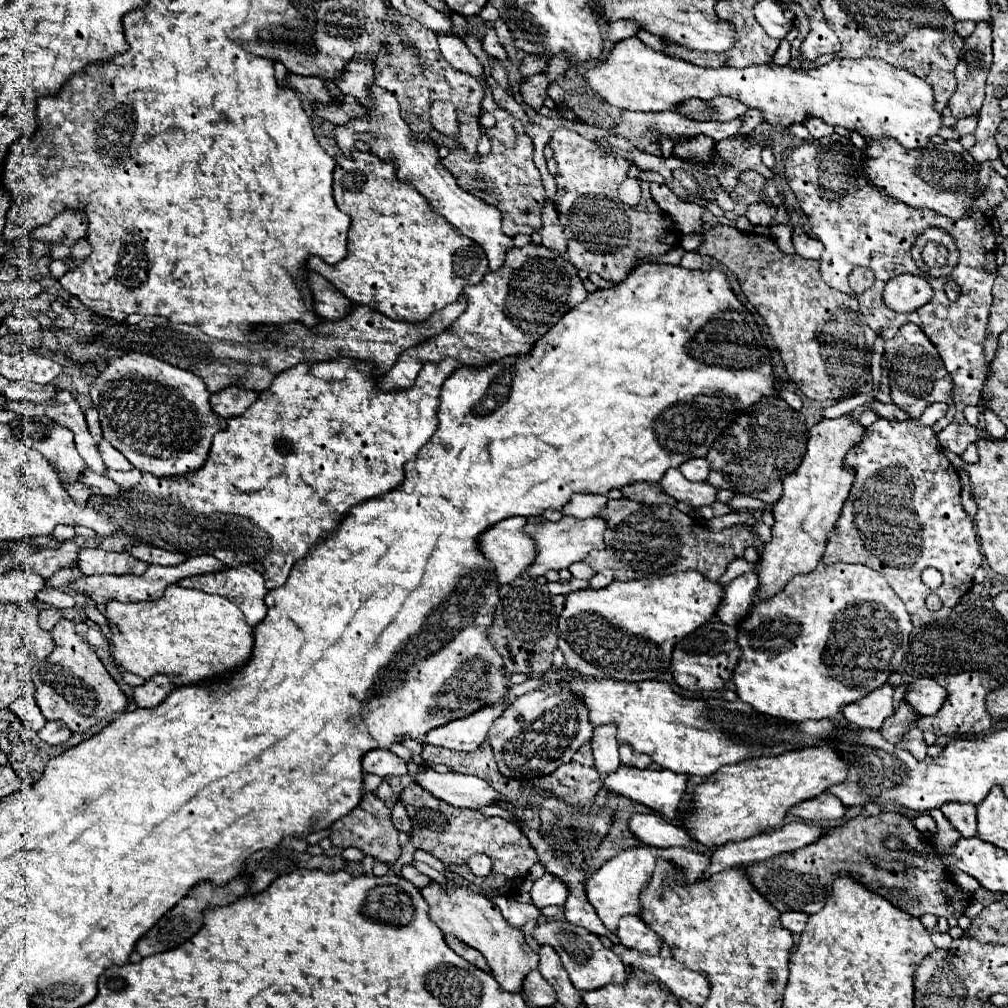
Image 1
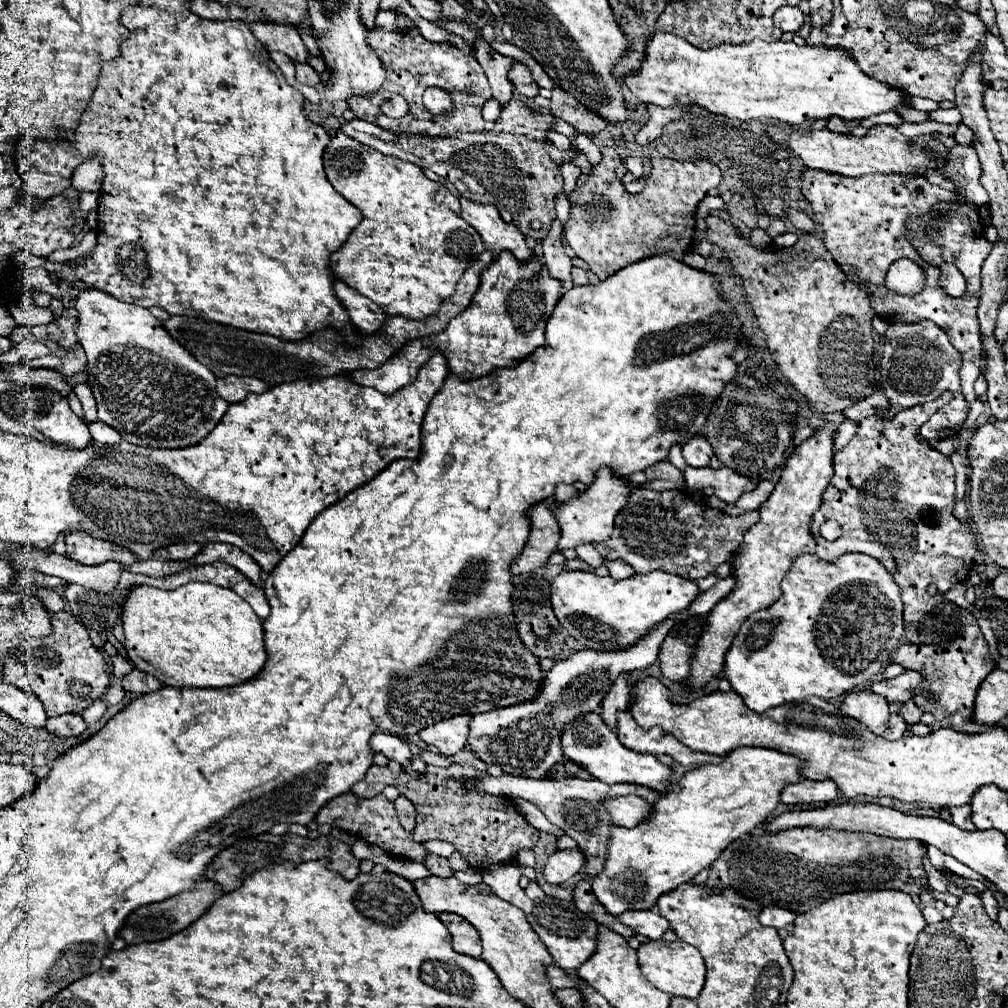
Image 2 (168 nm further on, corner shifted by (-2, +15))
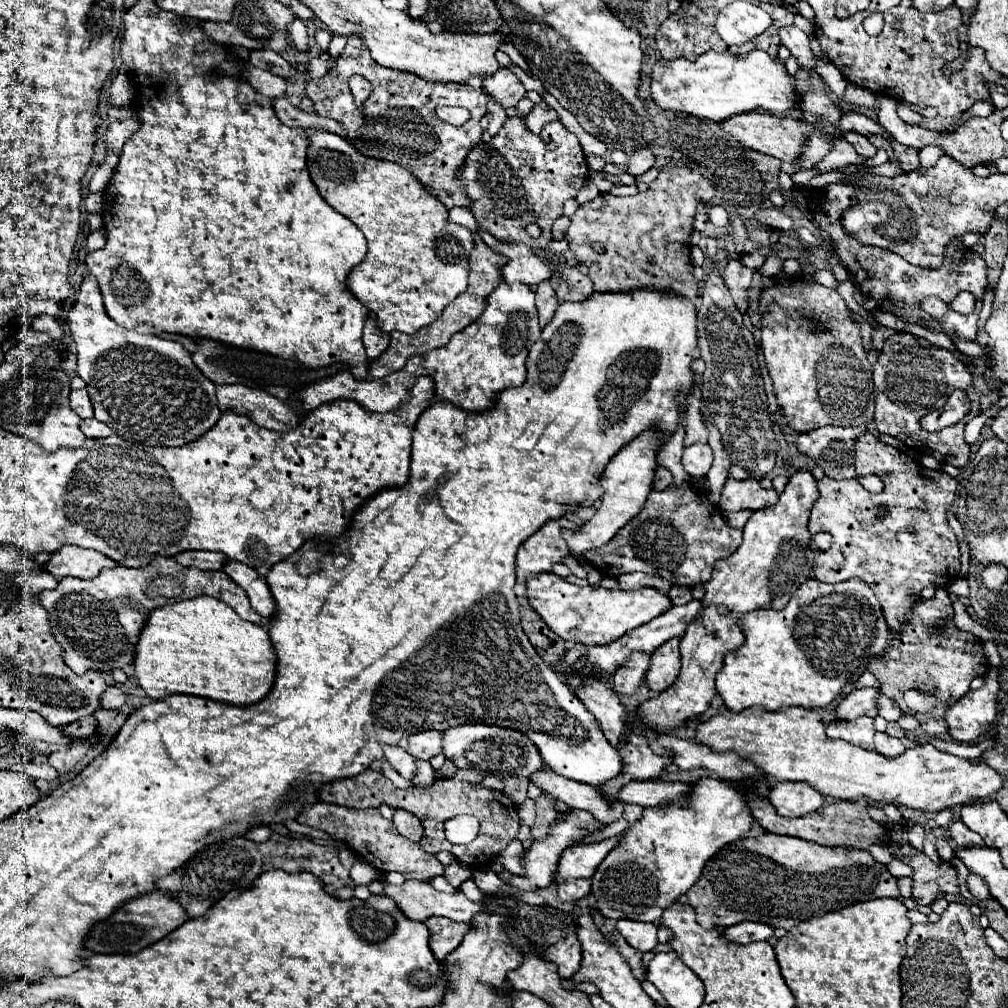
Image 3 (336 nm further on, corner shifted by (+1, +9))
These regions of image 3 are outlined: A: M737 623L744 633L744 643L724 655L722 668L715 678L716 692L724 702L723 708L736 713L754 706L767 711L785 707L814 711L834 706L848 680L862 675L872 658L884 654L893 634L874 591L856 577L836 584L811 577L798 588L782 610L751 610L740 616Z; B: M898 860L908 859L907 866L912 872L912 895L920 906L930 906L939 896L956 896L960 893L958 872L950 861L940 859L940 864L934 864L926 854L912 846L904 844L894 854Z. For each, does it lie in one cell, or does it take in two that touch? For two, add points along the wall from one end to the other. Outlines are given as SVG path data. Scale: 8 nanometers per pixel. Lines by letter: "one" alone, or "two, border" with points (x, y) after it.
A: one
B: one

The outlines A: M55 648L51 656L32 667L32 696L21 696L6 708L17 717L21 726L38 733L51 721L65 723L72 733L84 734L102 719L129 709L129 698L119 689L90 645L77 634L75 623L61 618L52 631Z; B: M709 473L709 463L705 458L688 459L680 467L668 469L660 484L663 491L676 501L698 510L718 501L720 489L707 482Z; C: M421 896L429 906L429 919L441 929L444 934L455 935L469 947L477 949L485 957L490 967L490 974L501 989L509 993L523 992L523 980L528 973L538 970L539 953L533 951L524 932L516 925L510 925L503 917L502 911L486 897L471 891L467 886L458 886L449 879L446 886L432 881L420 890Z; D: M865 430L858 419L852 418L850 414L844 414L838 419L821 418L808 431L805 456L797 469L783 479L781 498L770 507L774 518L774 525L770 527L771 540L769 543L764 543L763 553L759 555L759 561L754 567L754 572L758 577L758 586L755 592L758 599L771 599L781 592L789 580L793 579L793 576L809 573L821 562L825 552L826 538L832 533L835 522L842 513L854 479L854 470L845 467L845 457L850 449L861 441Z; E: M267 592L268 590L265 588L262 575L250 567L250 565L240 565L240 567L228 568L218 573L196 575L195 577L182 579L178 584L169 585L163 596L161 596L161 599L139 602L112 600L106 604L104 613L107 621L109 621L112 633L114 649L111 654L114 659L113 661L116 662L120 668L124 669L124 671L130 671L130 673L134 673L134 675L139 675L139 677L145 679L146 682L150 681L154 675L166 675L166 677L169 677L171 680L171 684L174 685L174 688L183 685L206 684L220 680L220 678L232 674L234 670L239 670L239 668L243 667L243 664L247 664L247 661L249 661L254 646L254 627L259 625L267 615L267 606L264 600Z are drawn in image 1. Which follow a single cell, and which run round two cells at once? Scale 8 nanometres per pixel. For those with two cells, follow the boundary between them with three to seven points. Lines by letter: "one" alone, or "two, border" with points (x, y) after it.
A: two, border (33, 696), (37, 708), (48, 721)
B: two, border (678, 468), (689, 480), (706, 481)
C: one
D: one
E: two, border (178, 584), (183, 587), (197, 588), (228, 598), (242, 613), (246, 622), (253, 627)

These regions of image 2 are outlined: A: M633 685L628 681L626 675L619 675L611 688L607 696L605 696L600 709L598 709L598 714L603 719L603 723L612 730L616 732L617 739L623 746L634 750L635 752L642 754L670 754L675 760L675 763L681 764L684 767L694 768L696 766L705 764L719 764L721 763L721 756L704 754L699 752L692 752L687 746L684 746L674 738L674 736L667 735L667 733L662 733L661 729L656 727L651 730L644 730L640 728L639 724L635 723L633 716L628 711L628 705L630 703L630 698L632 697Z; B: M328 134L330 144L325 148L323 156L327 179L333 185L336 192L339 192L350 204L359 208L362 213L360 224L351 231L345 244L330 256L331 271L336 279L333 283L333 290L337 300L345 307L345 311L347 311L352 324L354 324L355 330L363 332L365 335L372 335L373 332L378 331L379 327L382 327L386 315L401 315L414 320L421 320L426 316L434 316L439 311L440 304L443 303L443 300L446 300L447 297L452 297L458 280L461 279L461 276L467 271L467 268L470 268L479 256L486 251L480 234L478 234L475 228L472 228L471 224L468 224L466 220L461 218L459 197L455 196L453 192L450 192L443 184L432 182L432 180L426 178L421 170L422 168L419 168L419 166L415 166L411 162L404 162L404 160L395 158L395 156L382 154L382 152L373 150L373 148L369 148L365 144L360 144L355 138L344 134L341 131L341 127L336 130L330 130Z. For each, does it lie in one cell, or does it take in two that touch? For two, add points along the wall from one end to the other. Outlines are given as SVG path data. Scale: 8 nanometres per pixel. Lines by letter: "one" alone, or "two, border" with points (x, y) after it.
A: two, border (627, 711), (623, 710), (617, 715), (616, 731)
B: two, border (336, 279), (338, 278), (362, 295), (368, 297), (382, 309), (385, 315)

